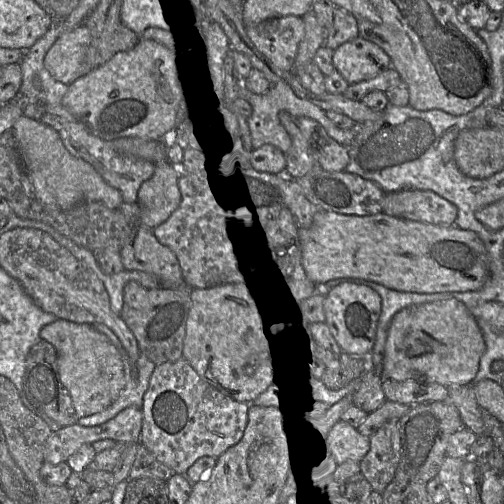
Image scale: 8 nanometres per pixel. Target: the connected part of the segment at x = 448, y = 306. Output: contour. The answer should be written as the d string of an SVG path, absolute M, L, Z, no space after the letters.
M455 298L405 307L392 318L380 366L382 378L414 379L449 386L469 386L476 377L485 341L475 317Z

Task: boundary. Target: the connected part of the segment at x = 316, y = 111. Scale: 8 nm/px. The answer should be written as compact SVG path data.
M279 81L272 84L269 90L264 94L254 94L242 87L241 97L244 98L252 107L252 113L248 118L244 118L246 142L248 151L250 148L256 148L259 145L270 144L281 150L284 154L291 147L291 138L279 120L281 111L288 112L292 117L307 117L318 122L327 132L327 134L339 144L348 147L354 140L356 130L340 129L336 127L326 116L326 111L314 105L308 100L298 98L290 85L286 81Z

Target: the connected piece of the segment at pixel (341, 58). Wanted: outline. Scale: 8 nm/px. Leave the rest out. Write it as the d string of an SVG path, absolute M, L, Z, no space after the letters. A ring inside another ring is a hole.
M360 36L335 49L332 60L335 70L349 85L371 80L391 67L387 53Z

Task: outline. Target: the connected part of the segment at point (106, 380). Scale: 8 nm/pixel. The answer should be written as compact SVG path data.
M64 319L45 325L40 330L40 338L50 342L58 354L58 374L61 382L68 390L78 418L103 411L120 395L125 386L123 361L115 346L91 324L78 324Z

